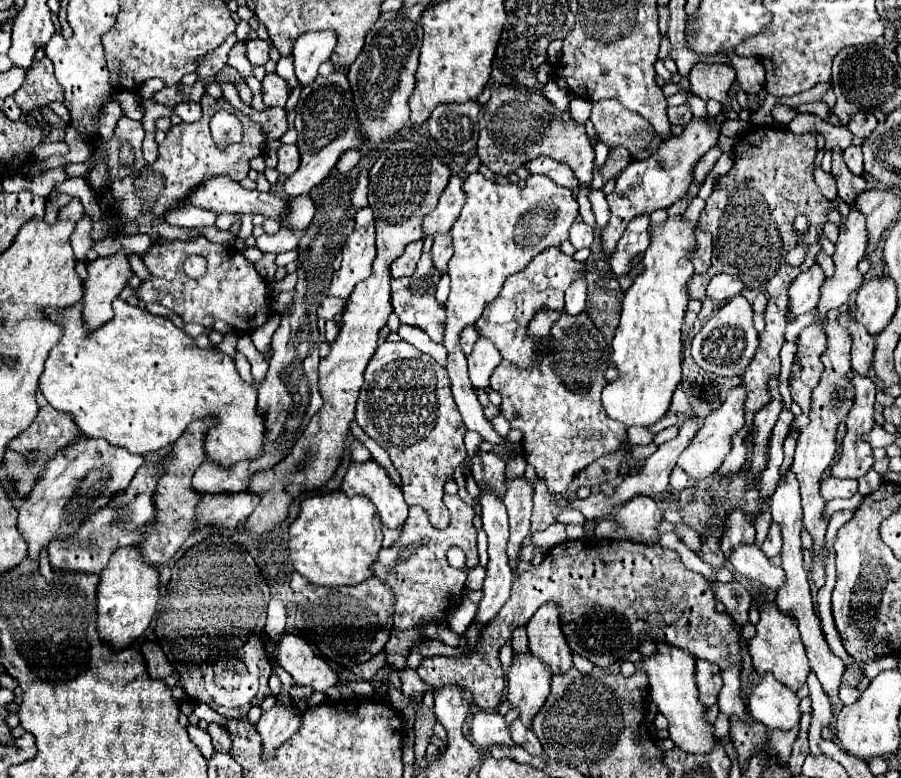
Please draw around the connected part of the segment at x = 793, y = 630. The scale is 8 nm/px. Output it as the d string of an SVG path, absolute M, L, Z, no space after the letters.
M768 601L768 605L764 605L764 609L760 609L760 621L756 625L756 635L754 639L748 641L748 651L754 663L754 669L758 673L772 673L778 681L782 681L786 687L790 689L800 689L806 683L810 665L808 665L808 657L798 633L798 625L794 617L788 617L784 613L778 611L774 601Z

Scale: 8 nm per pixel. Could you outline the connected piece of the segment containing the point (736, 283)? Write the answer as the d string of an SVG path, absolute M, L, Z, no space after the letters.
M714 275L706 287L706 297L710 297L714 303L722 303L734 295L738 295L744 289L744 283L730 275Z

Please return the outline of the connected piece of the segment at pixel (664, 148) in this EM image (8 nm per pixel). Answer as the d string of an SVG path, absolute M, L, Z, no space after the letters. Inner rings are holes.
M720 113L716 117L716 125L708 125L706 119L692 119L692 123L684 129L682 135L678 137L670 137L666 139L660 149L644 159L644 161L634 161L632 165L628 165L618 177L616 177L616 187L614 191L606 197L608 207L610 207L610 221L606 227L600 229L600 239L602 239L602 253L606 257L606 261L610 261L610 257L616 251L616 243L622 237L626 225L644 213L652 213L656 209L668 209L672 207L678 199L682 199L692 183L692 171L694 165L700 161L700 157L710 151L716 141L718 141L718 129L724 123L724 115Z

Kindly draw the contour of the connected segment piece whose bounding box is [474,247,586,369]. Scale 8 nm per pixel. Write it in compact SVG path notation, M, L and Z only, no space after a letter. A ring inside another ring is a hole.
M548 247L544 253L536 255L528 267L504 283L500 295L490 301L480 315L480 321L474 323L478 335L490 339L496 349L500 351L502 359L512 361L520 369L532 369L536 363L536 353L542 347L536 347L536 341L528 335L528 323L534 319L534 315L540 309L550 309L550 311L564 311L564 291L586 273L586 263L574 261L572 257L564 255L558 247Z

